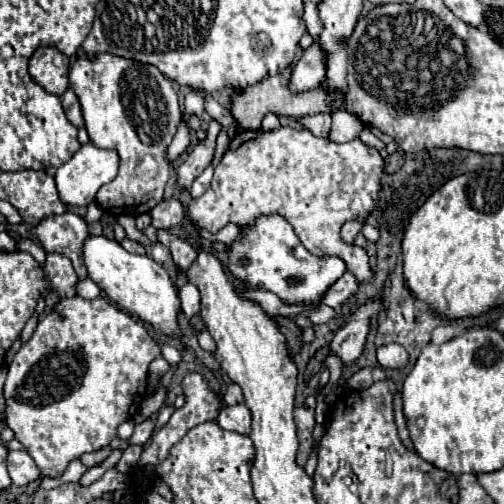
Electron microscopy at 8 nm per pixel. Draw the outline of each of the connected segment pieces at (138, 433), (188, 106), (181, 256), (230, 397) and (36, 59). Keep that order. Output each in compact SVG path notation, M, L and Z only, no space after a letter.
M145 424L135 426L135 432L129 438L129 444L141 444L143 446L151 438L151 434L153 434L153 424L151 426L145 426Z
M193 90L185 96L185 112L187 114L197 114L197 116L203 114L203 96L199 92Z
M157 230L157 240L171 250L173 262L175 262L181 270L187 270L187 266L193 264L193 260L195 260L193 248L191 248L187 242L183 242L179 236L171 234L169 230Z
M229 384L227 386L227 394L225 394L225 404L233 406L233 404L243 404L243 402L245 402L243 390L237 384Z
M53 46L37 48L29 62L29 74L47 92L61 96L69 88L69 58Z

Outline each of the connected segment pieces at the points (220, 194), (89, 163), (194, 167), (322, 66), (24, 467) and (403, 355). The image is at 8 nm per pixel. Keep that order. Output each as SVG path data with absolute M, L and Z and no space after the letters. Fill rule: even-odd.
M281 126L279 130L271 132L257 132L257 130L241 130L237 136L229 142L227 152L223 154L221 162L215 168L215 176L211 180L209 190L191 200L187 214L199 228L207 228L209 232L219 232L225 224L233 222L237 226L251 226L259 216L271 216L279 214L283 216L303 242L303 246L315 254L315 256L339 256L345 260L347 268L359 282L371 282L373 272L369 268L369 258L363 248L355 244L345 244L339 236L339 228L347 220L359 220L365 222L359 214L365 212L367 216L373 212L379 190L381 190L381 174L383 174L383 158L377 148L367 146L361 142L361 138L355 138L345 144L337 144L331 138L319 138L313 136L311 130L301 128L295 130L291 126ZM359 200L359 210L353 208L353 202Z
M91 142L83 144L75 152L75 156L71 156L71 160L67 160L57 168L55 184L59 190L59 198L67 206L87 206L95 202L95 194L103 184L109 184L117 176L117 168L119 168L119 154L115 150L103 150Z
M211 120L207 124L207 134L203 140L197 140L191 150L187 160L177 168L177 178L179 178L179 188L191 188L191 182L211 164L213 154L215 154L215 142L221 132L221 122Z
M313 42L293 64L293 74L289 84L291 92L311 90L323 84L325 74L327 74L327 54L321 50L319 42Z
M11 450L7 456L7 466L15 486L27 486L29 482L39 478L39 470L25 450Z
M385 344L377 348L377 362L387 370L403 370L409 362L409 354L399 344Z

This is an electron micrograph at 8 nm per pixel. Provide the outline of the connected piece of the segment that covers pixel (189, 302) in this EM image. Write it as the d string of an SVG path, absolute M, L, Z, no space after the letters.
M185 284L181 290L181 304L183 304L183 316L191 318L199 312L199 288L195 284Z

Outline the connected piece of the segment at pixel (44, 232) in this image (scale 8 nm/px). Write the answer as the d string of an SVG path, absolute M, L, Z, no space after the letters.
M65 212L61 216L49 216L43 224L35 226L33 232L41 240L45 252L63 254L73 262L79 278L87 276L87 266L83 262L83 244L89 236L87 222L75 212Z

